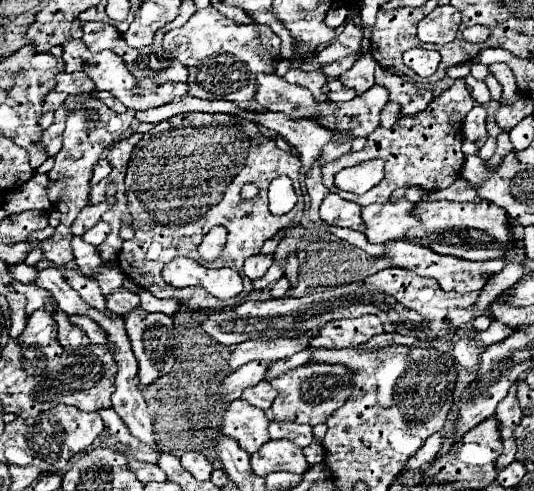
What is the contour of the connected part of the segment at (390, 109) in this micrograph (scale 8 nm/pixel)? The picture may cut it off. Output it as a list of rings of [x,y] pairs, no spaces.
[[[386,103],[386,107],[382,109],[382,117],[380,117],[380,127],[392,127],[398,119],[398,107],[396,103]]]

